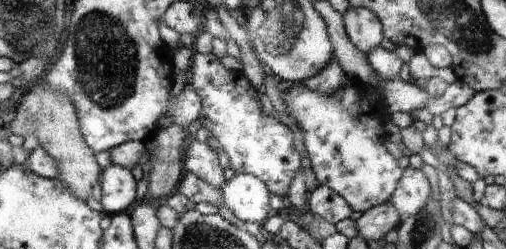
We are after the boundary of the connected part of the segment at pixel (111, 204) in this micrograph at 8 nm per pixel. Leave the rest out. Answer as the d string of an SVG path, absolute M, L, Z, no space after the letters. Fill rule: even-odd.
M119 165L104 168L100 183L102 194L99 202L105 214L119 214L136 202L137 180L131 169Z

